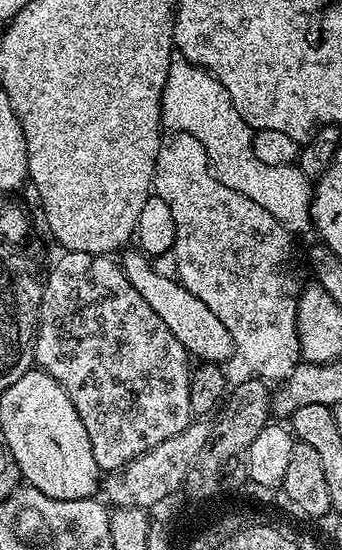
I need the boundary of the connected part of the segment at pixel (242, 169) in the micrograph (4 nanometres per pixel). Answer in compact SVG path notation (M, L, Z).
M180 56L169 61L167 80L161 93L161 125L169 132L195 136L195 140L203 144L217 179L227 184L227 188L235 188L239 196L247 196L247 200L255 200L255 204L267 208L283 228L291 232L310 229L310 179L305 178L296 165L272 166L255 157L254 131L249 129L243 116L235 112L227 88L223 88L223 84L203 67Z

